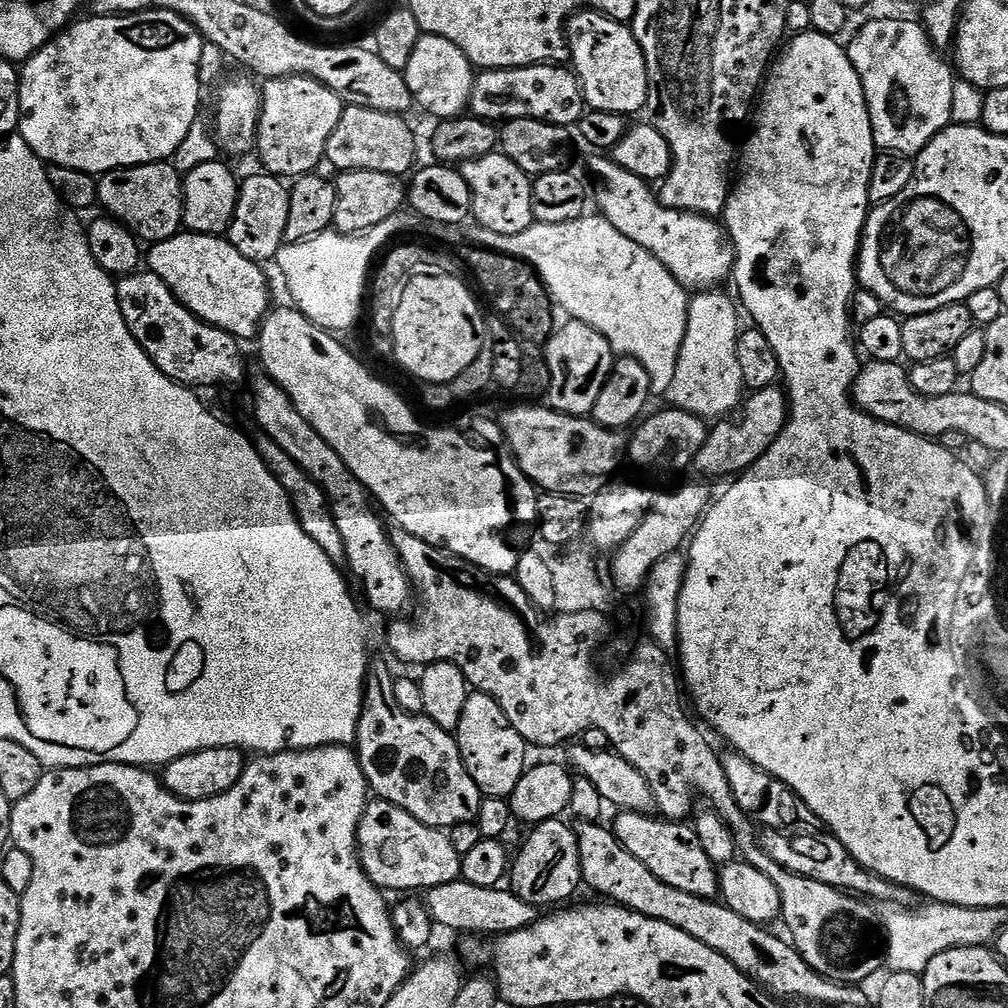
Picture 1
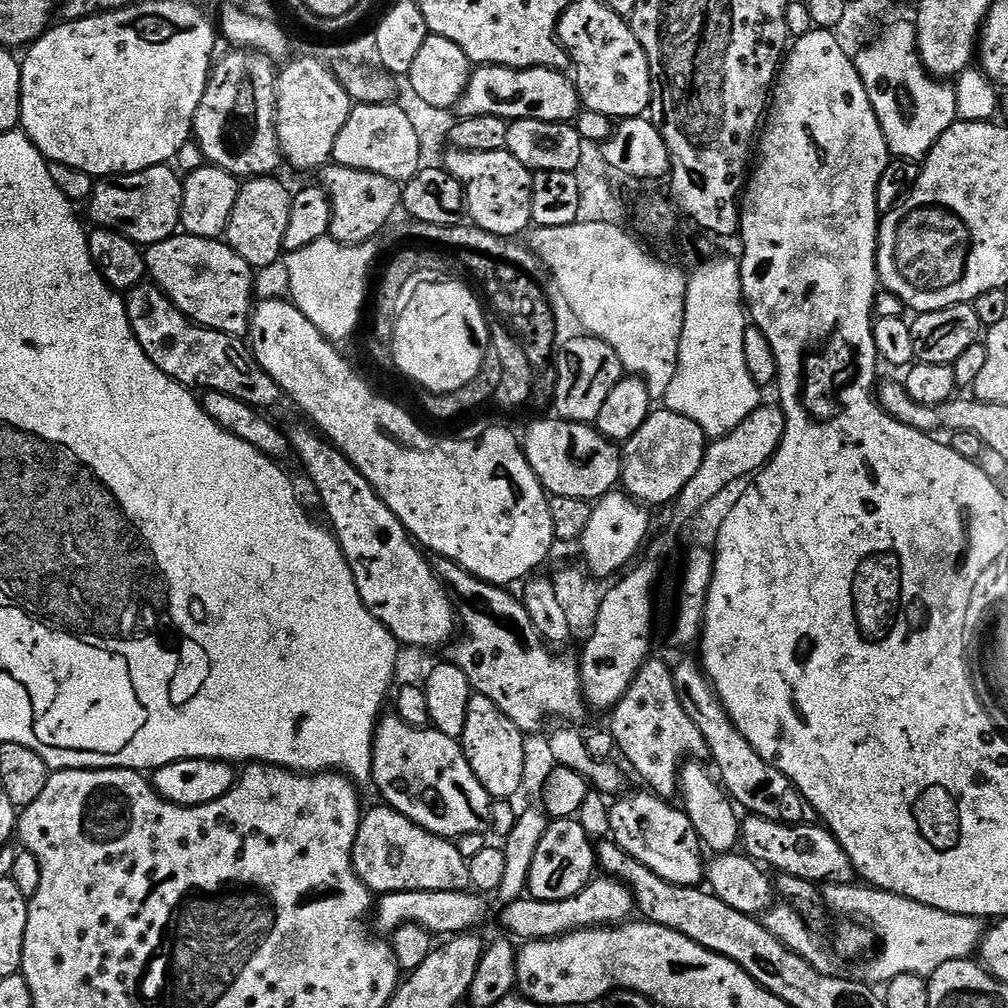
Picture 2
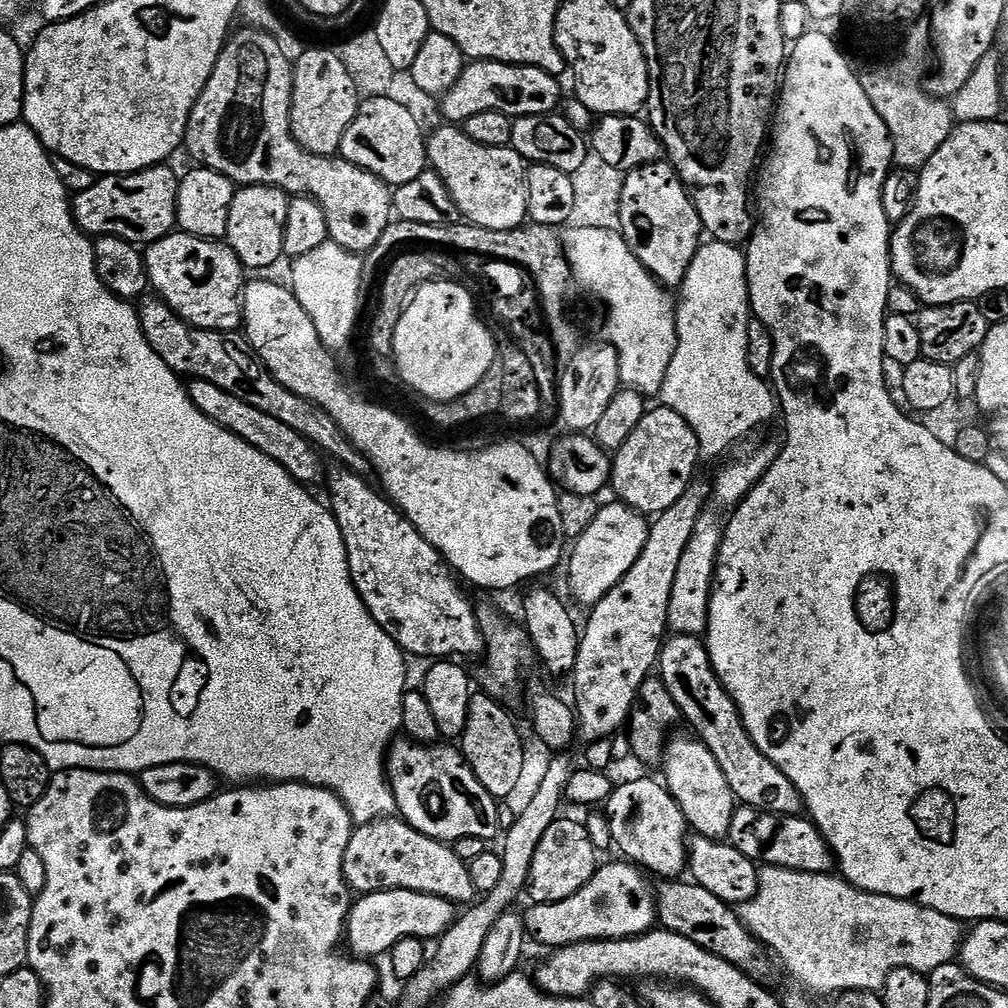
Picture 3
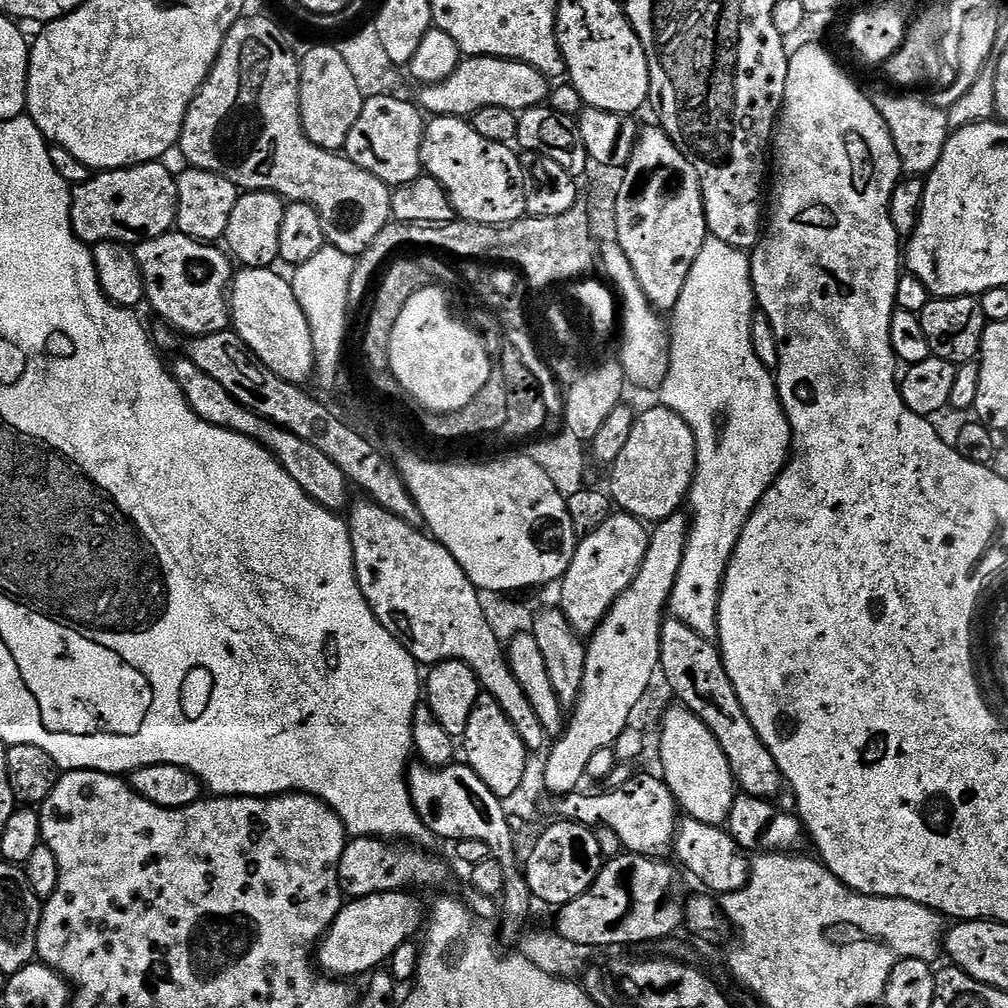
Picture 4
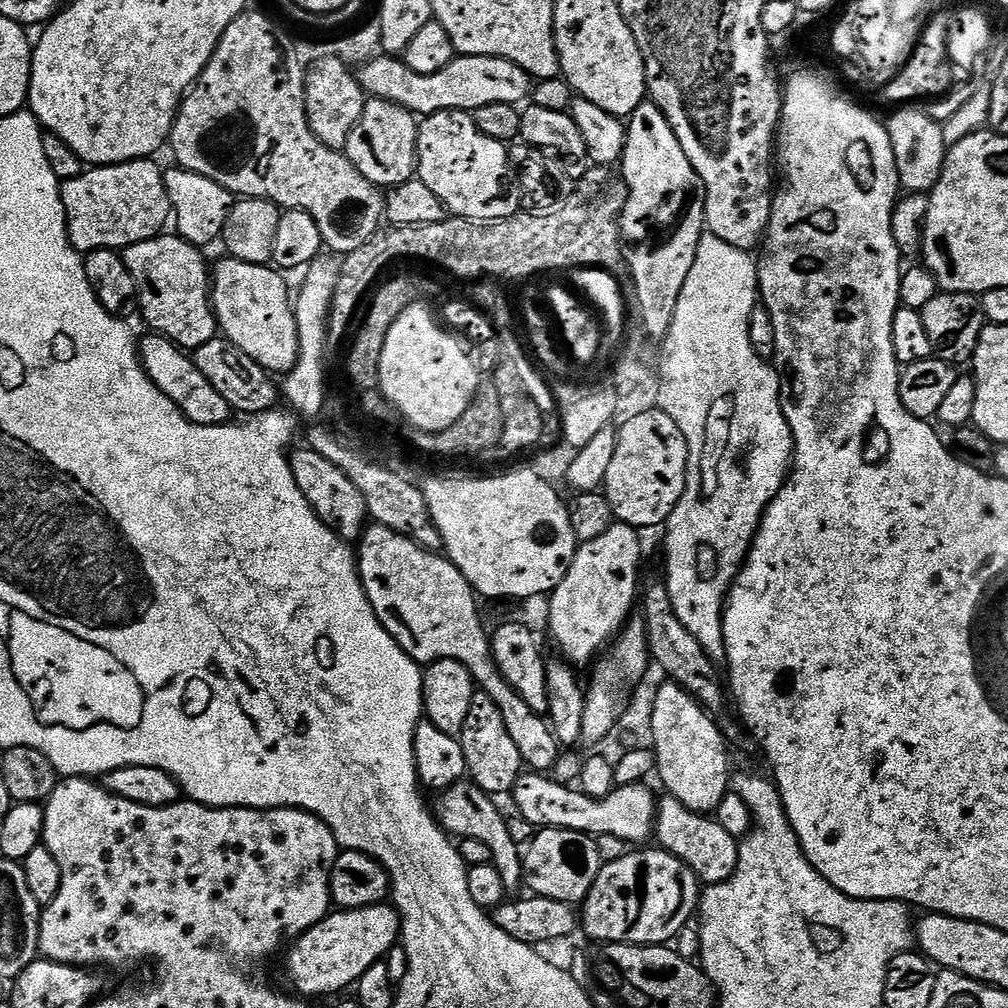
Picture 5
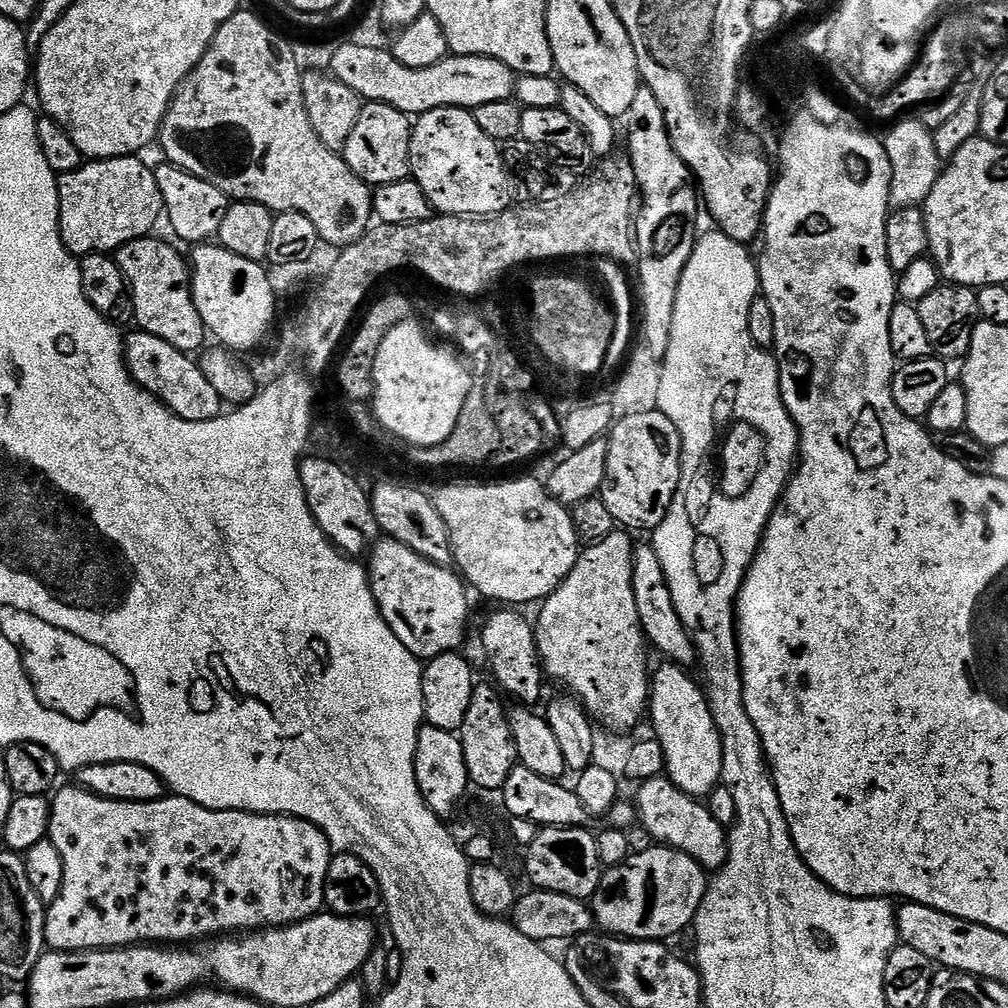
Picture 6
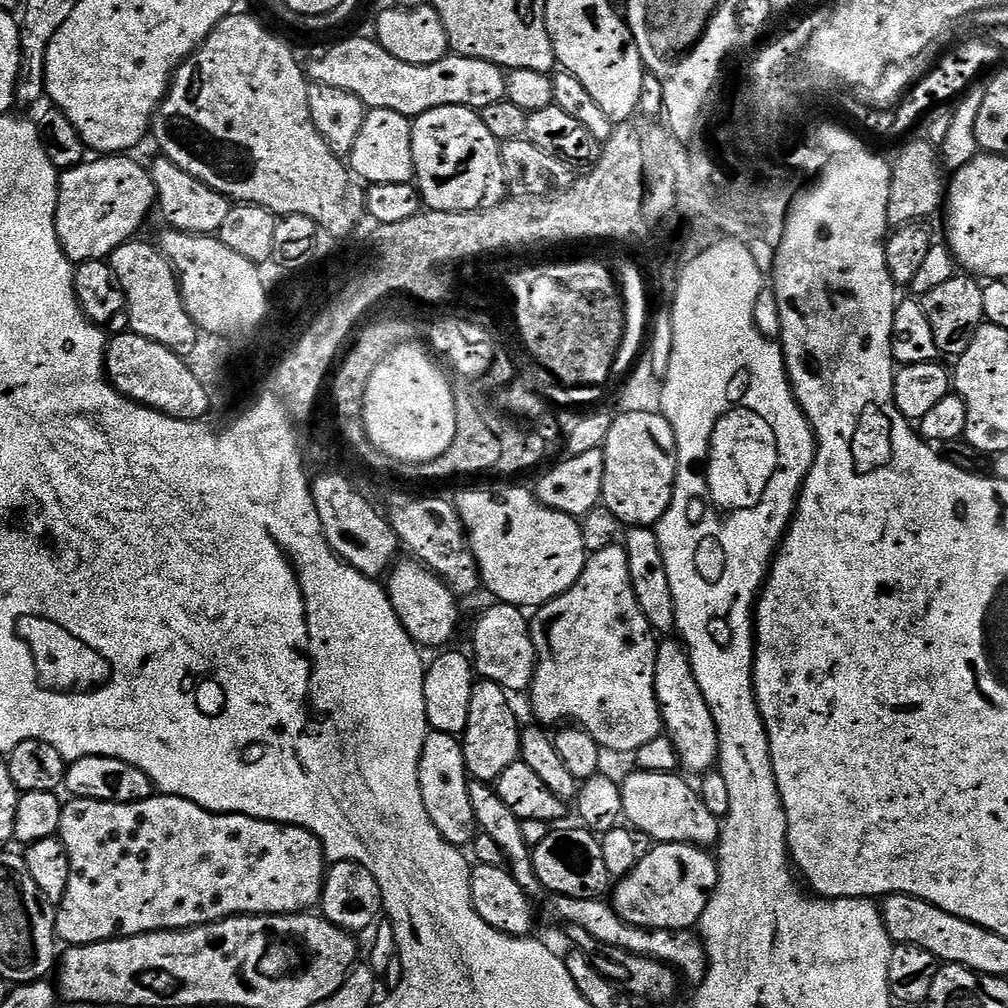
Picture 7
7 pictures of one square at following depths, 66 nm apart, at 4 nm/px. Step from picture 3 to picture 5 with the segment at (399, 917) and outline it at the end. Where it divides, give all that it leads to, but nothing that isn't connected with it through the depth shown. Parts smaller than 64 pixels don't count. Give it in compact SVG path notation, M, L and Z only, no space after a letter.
M391 903L333 911L287 949L288 980L304 998L332 996L343 988L351 989L370 966L381 963L388 951L397 947L401 936L402 917Z

